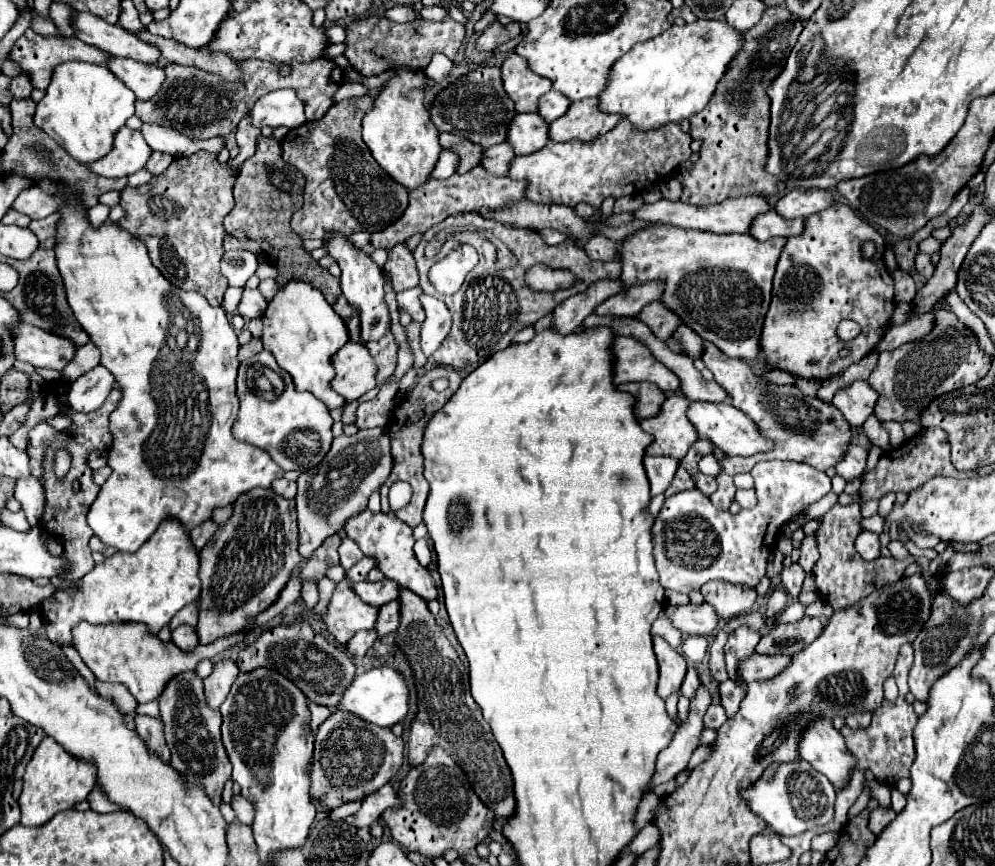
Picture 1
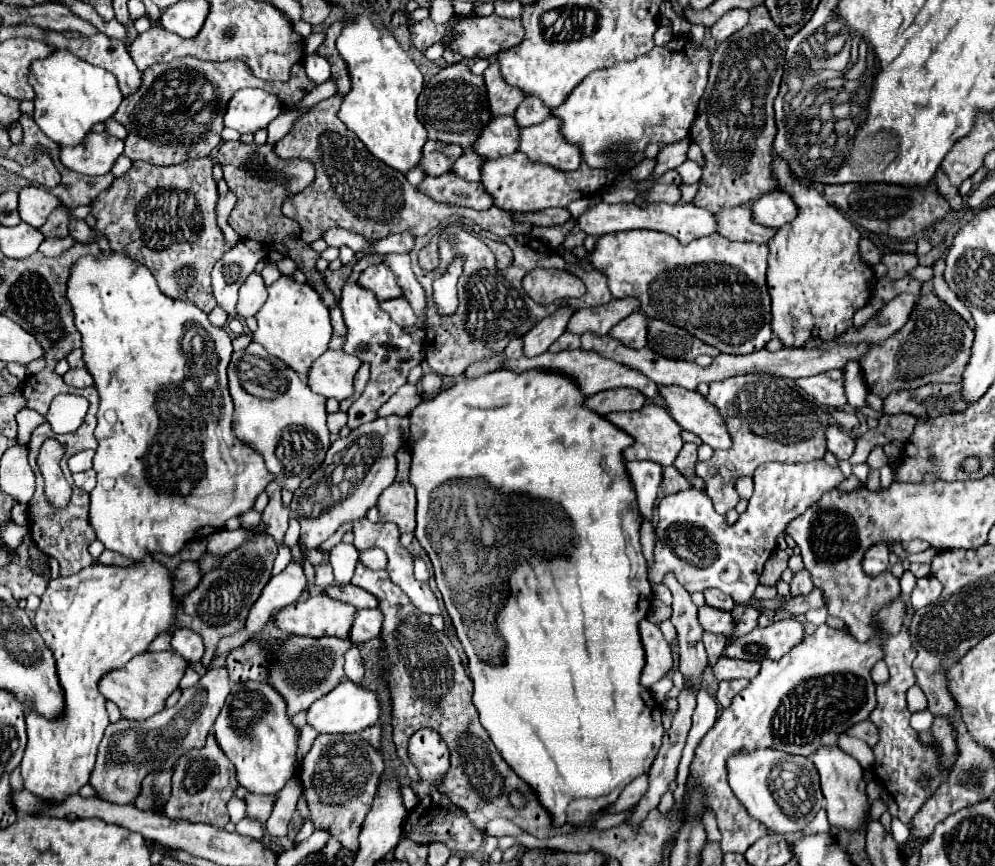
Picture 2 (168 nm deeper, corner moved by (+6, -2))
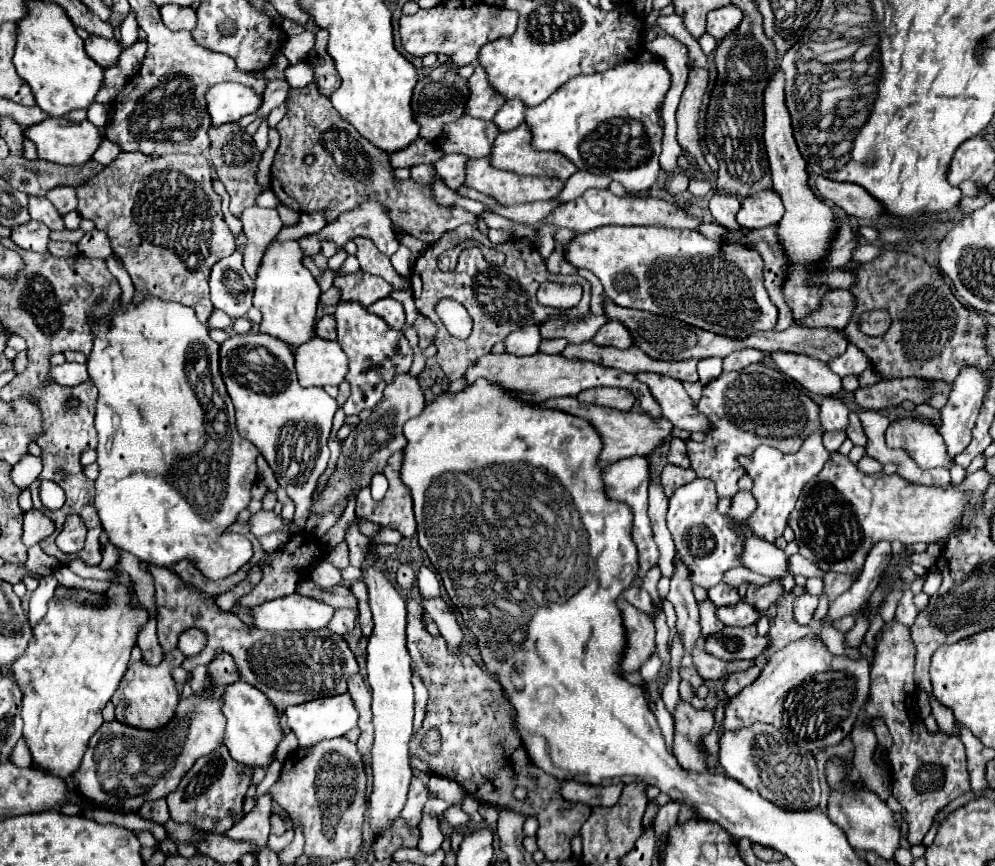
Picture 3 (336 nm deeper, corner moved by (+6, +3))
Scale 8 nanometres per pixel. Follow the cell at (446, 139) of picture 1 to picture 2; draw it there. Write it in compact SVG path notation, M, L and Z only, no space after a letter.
M426 141L422 149L420 167L428 175L444 175L452 171L454 161L464 153L460 145L448 145L442 141Z

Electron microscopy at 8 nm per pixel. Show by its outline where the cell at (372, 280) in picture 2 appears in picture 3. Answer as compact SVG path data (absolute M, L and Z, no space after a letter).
M362 270L336 278L334 286L340 290L342 302L360 302L364 308L368 308L380 298L386 298L392 290L392 286L388 286L386 280L380 280L378 276L366 274Z

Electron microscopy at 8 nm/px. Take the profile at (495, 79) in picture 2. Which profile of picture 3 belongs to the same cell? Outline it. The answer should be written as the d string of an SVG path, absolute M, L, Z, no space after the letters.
M480 66L474 68L474 74L468 78L468 104L466 114L480 118L480 120L492 120L492 116L500 110L500 106L506 100L500 100L492 88L488 88L488 82L484 78L484 70Z

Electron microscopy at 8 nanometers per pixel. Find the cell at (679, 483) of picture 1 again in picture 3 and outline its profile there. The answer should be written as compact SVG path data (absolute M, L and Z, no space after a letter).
M666 464L662 474L662 486L664 486L664 494L666 496L672 496L676 488L692 482L696 478L696 472L692 468L680 468L680 466L672 466L672 464Z

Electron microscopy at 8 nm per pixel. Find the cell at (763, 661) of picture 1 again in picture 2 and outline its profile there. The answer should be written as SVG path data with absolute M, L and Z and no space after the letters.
M720 657L720 661L712 667L718 681L726 679L754 679L760 671L760 663L754 661L736 661L730 657Z

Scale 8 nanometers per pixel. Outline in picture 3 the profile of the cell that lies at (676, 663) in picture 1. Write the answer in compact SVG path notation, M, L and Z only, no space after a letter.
M622 596L616 600L616 606L622 614L622 622L624 622L624 630L626 630L626 648L624 648L624 656L620 660L620 668L626 672L634 672L638 670L656 650L654 644L654 624L652 620L640 612L638 608L634 608L632 604L628 604Z

